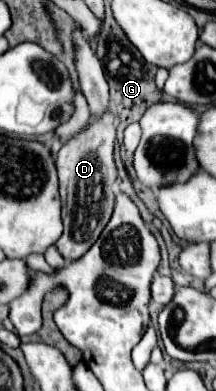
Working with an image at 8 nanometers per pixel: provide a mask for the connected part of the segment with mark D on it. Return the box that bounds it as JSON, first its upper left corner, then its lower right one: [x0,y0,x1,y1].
[55,114,117,262]

